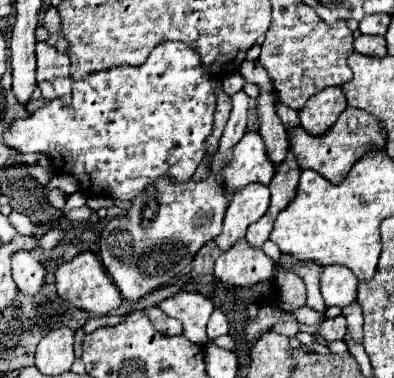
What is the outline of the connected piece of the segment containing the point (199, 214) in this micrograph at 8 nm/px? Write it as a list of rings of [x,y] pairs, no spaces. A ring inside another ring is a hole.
[[[210,165],[206,177],[200,181],[188,179],[182,183],[160,177],[156,185],[144,189],[144,193],[132,201],[126,217],[108,221],[98,241],[100,259],[122,297],[126,301],[138,301],[184,271],[196,251],[220,233],[226,207],[226,195]]]

